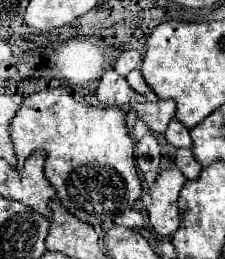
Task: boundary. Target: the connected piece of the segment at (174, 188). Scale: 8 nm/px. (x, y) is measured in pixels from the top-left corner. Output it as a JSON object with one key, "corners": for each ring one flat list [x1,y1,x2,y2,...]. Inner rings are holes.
{"corners":[[166,168,160,172,156,180,156,188,152,190,152,206,148,210,152,228,162,236,172,236,178,228,178,194,186,178,178,172,178,168]]}

